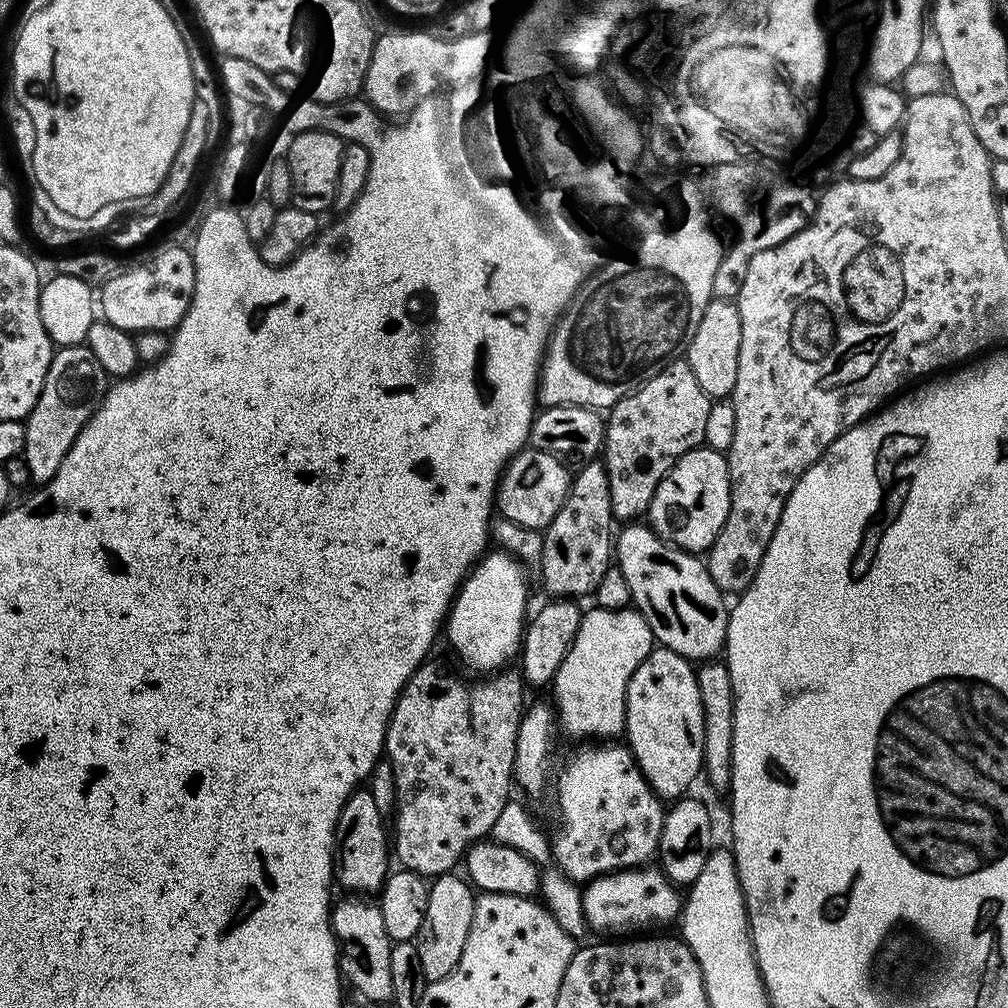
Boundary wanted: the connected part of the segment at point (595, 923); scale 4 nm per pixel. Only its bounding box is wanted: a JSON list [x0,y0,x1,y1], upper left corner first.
[582,866,682,934]

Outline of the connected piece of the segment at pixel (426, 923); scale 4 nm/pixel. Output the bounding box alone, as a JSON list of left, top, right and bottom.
[414,871,477,982]

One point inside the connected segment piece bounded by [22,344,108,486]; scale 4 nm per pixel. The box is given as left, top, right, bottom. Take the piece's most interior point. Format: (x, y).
(75, 384)

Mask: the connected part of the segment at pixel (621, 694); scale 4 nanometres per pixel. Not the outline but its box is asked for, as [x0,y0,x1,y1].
[550,606,654,738]

